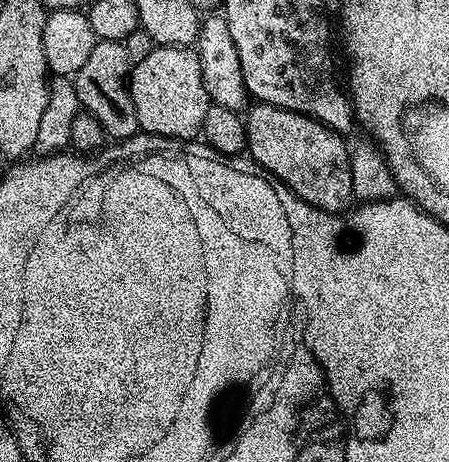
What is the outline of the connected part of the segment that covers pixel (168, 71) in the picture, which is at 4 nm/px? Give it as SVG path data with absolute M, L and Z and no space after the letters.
M180 45L157 46L150 52L148 59L133 62L129 82L141 132L179 139L194 139L201 134L204 111L208 111L212 102L204 91L200 59L193 48Z

